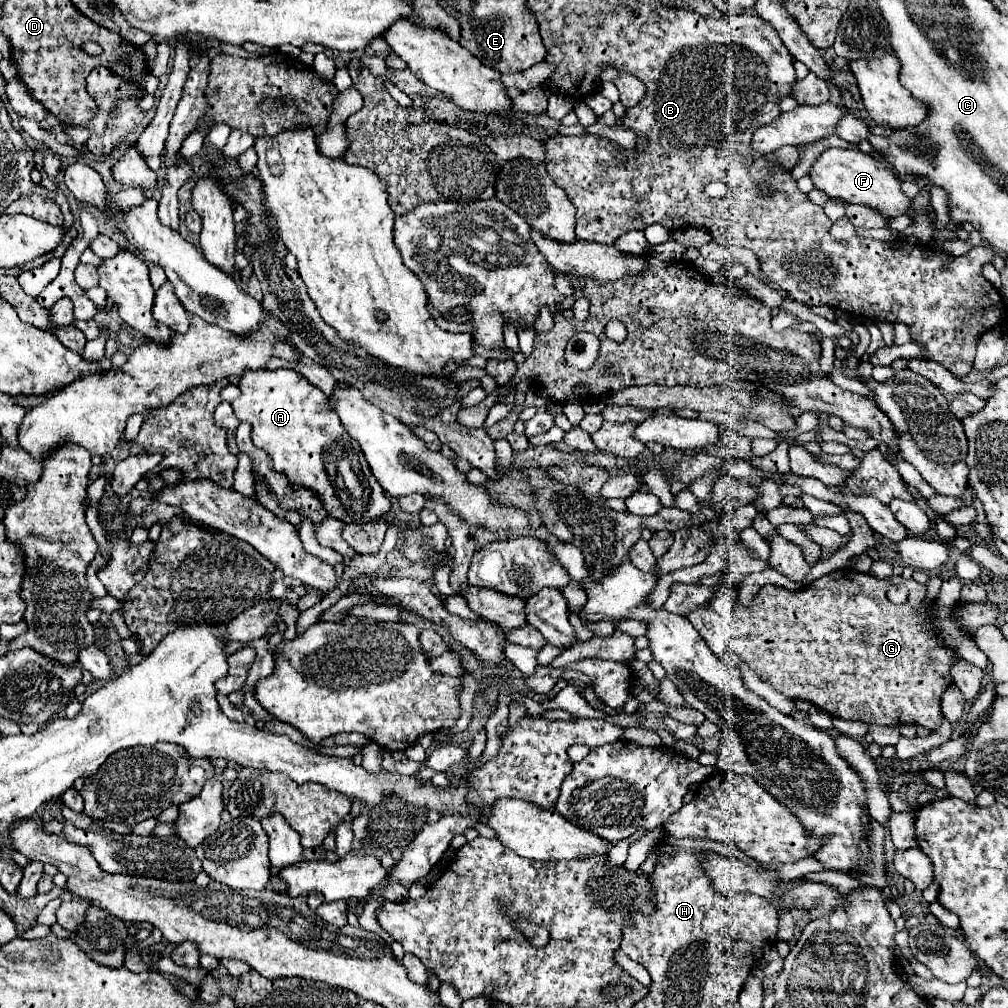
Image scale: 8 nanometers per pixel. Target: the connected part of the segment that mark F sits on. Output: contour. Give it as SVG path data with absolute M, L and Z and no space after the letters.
M825 149L811 167L809 175L813 179L813 185L833 199L877 209L887 219L899 215L917 215L913 209L913 201L899 187L899 177L895 177L895 173L883 161L869 157L859 149Z

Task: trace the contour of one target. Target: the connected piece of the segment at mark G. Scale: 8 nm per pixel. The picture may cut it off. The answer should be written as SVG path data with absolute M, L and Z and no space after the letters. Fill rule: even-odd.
M849 567L833 571L799 591L765 585L753 597L751 609L735 605L739 635L731 639L729 647L777 691L789 699L807 699L833 717L891 727L913 723L937 731L941 725L939 701L943 691L953 683L951 667L961 657L955 647L939 639L939 627L933 623L937 619L935 601L927 595L927 587L903 577L891 577L891 581L907 585L909 597L903 605L893 605L887 599L889 579L877 579Z

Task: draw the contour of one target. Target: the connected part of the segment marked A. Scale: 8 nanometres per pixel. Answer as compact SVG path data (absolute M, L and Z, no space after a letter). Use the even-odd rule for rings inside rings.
M263 369L245 371L239 389L241 397L233 401L237 419L251 423L253 445L263 449L271 457L273 469L277 473L283 473L289 479L291 487L311 489L321 499L325 511L341 523L365 525L391 513L391 497L385 495L383 487L379 487L365 463L361 463L359 471L359 483L365 489L361 503L357 503L355 499L347 501L349 489L339 489L339 485L331 481L331 475L327 473L329 465L337 465L341 459L363 459L363 453L343 429L341 419L327 409L327 397L321 389L311 385L301 373L293 369L277 369L275 373ZM373 509L377 515L367 517L373 513Z

